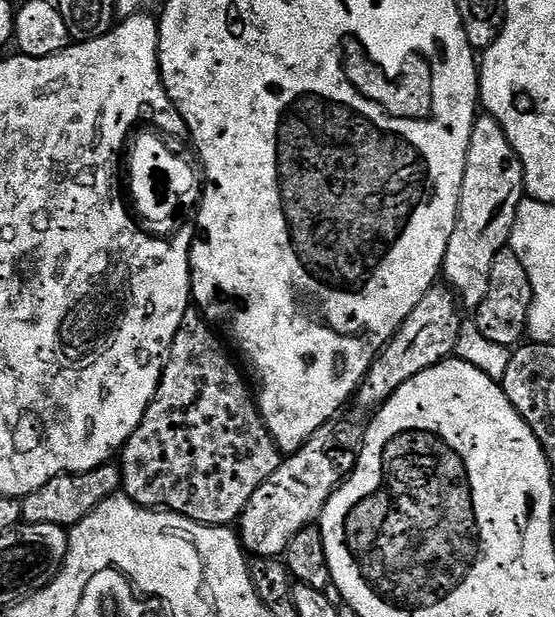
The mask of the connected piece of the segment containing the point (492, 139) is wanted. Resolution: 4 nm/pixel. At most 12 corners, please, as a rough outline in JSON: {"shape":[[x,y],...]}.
{"shape":[[475,121],[442,274],[470,312],[522,203],[522,165]]}

